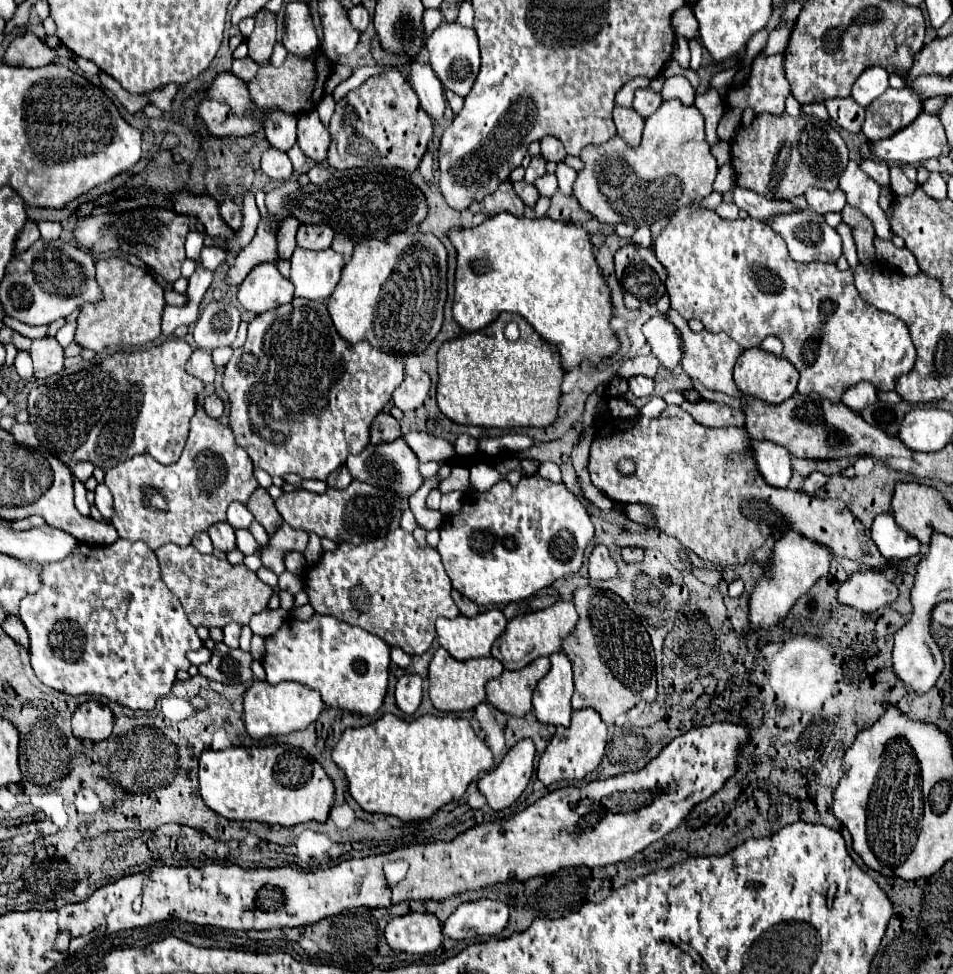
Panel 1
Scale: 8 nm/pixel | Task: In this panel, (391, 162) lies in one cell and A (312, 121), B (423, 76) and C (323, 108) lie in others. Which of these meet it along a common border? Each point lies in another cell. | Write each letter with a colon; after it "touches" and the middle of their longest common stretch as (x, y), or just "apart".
A: touches (328, 145)
B: touches (420, 103)
C: touches (332, 115)

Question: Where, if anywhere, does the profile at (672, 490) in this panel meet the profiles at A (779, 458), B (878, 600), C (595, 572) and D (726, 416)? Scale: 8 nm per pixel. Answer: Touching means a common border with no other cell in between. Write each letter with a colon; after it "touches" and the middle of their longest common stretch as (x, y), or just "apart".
A: touches (760, 471)
B: touches (875, 569)
C: apart
D: touches (707, 426)

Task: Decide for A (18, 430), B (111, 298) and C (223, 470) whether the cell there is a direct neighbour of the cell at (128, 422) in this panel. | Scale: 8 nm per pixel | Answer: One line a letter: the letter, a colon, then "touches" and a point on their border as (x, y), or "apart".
A: touches (34, 432)
B: touches (131, 348)
C: touches (152, 456)

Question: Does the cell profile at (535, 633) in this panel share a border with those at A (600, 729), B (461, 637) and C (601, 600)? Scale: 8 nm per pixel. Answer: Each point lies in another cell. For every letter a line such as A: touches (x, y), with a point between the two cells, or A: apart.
A: apart
B: touches (496, 638)
C: touches (574, 627)

